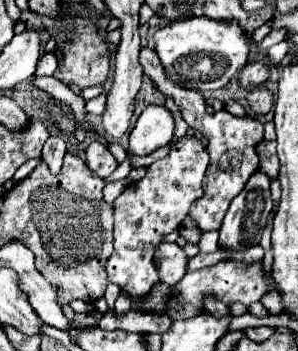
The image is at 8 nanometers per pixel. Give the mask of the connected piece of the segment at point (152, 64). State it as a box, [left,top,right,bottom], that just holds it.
[141,48,263,232]

